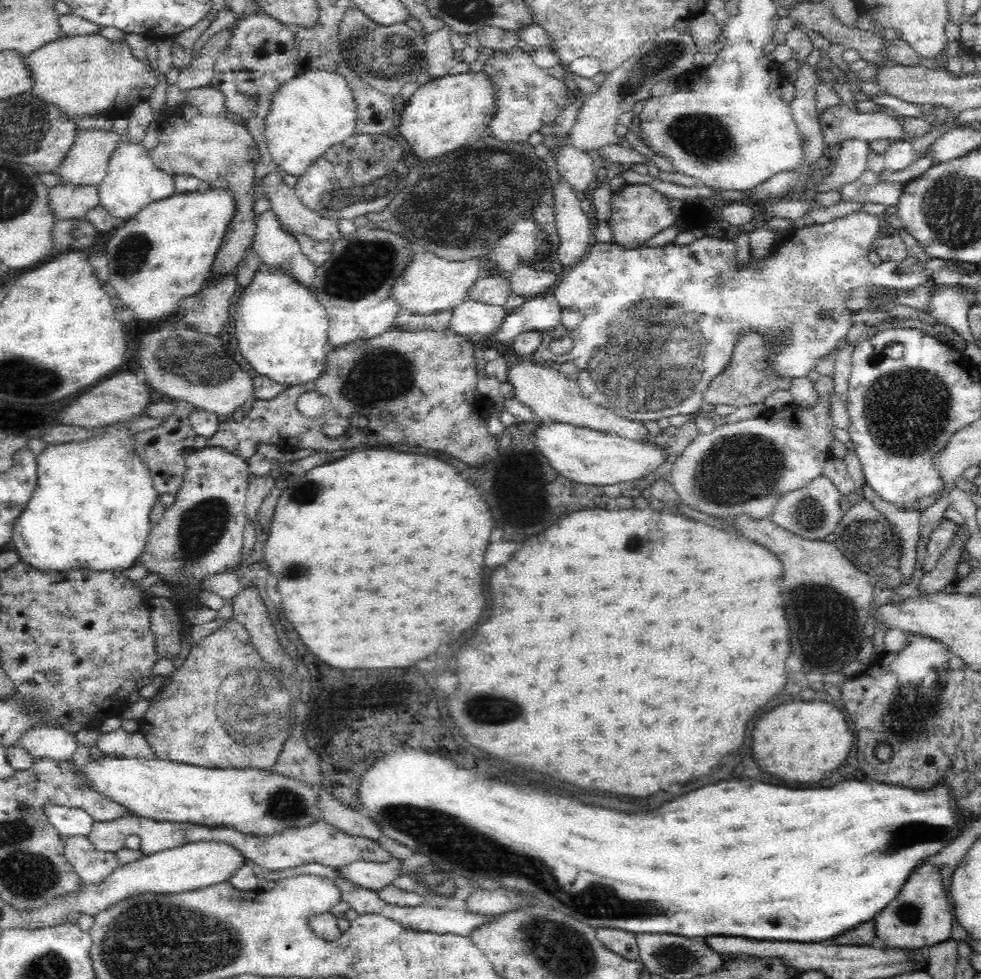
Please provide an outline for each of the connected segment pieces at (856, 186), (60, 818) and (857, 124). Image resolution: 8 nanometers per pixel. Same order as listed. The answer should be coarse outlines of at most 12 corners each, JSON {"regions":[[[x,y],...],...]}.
{"regions":[[[866,168],[844,182],[841,201],[899,203],[906,182]],[[47,806],[63,838],[87,837],[95,820],[83,808]],[[844,106],[821,118],[826,144],[914,140],[885,109]]]}

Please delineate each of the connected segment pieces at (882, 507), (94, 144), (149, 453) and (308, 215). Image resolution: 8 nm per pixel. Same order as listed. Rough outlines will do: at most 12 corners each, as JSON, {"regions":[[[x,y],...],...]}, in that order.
{"regions":[[[867,483],[865,500],[880,510],[902,539],[901,571],[908,582],[915,566],[919,511],[884,500]],[[83,129],[56,172],[60,184],[99,185],[125,137]],[[174,404],[162,424],[128,436],[157,496],[182,486],[195,409]],[[278,169],[260,192],[290,233],[330,244],[341,221],[309,211]]]}

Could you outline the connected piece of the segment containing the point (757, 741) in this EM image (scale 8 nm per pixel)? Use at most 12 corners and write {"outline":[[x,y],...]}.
{"outline":[[786,702],[752,728],[752,756],[818,782],[852,744],[828,702]]}

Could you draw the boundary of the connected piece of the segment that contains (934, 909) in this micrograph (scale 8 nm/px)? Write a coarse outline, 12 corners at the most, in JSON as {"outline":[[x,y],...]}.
{"outline":[[922,864],[873,919],[886,946],[951,940],[937,868]]}

